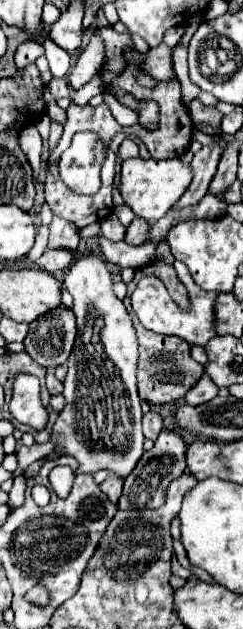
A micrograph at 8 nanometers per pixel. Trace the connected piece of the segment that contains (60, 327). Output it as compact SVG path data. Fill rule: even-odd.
M60 305L40 319L30 323L24 339L26 353L42 367L58 367L66 363L76 339L76 315L72 309Z

